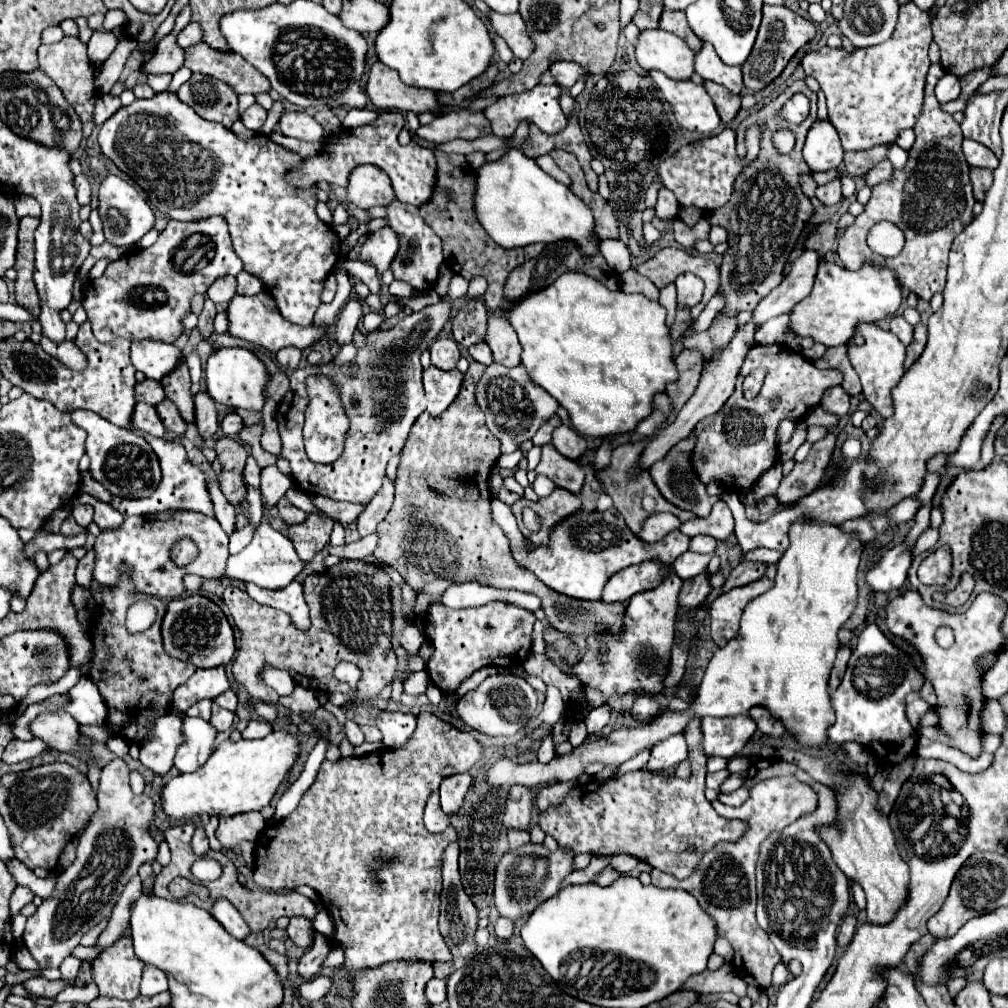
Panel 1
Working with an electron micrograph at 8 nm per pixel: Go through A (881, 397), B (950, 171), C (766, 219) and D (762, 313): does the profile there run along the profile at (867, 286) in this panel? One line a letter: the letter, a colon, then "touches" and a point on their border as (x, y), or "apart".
A: touches (864, 323)
B: touches (878, 265)
C: apart
D: touches (812, 286)

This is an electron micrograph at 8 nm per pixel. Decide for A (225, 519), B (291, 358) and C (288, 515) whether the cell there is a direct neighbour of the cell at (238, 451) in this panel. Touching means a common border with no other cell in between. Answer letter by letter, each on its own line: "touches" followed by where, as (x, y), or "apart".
A: touches (229, 502)
B: apart
C: apart

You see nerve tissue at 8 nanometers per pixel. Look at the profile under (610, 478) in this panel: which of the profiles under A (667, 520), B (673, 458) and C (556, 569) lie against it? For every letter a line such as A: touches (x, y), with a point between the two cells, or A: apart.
A: touches (642, 524)
B: touches (660, 492)
C: touches (624, 520)

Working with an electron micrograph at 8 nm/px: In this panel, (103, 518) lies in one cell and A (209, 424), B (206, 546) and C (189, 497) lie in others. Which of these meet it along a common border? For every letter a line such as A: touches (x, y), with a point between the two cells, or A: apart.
A: apart
B: touches (114, 528)
C: touches (118, 511)

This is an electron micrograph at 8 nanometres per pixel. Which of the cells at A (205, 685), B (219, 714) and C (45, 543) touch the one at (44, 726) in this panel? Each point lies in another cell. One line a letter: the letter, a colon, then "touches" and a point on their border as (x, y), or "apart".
A: apart
B: apart
C: apart

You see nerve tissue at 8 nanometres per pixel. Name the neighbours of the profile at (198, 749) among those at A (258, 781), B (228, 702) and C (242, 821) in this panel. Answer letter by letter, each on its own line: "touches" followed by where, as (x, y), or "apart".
A: touches (198, 768)
B: apart
C: apart

